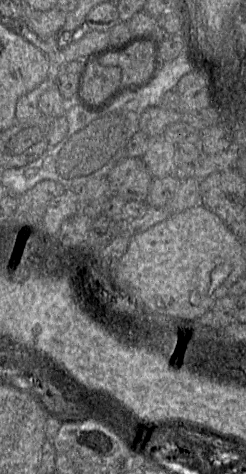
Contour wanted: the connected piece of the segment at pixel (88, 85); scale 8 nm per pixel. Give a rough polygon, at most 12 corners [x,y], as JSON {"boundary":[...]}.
{"boundary":[[93,61],[83,97],[99,103],[121,86],[122,70]]}

